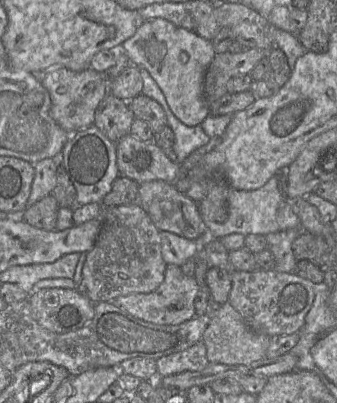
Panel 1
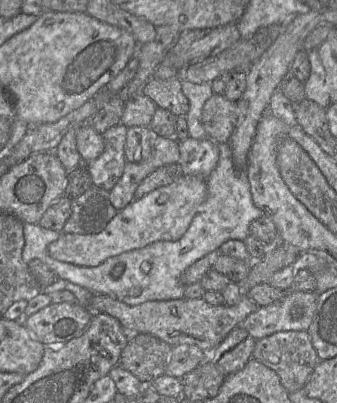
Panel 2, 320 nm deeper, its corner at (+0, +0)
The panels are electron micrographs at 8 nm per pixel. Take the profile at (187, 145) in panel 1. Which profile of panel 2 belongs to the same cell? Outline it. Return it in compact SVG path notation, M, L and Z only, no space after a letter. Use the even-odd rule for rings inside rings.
M182 81L182 92L189 101L189 110L185 115L188 136L194 139L206 139L208 135L201 123L202 109L205 102L213 95L211 83L196 84Z

